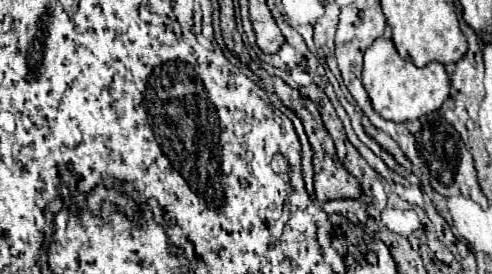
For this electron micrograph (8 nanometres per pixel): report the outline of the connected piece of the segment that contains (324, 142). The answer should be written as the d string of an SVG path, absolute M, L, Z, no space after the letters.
M318 114L318 134L308 134L308 140L314 150L312 164L314 164L316 198L320 202L326 202L326 200L336 200L336 198L360 196L362 192L360 184L340 164L334 152L334 142L330 134L324 130L320 114Z

